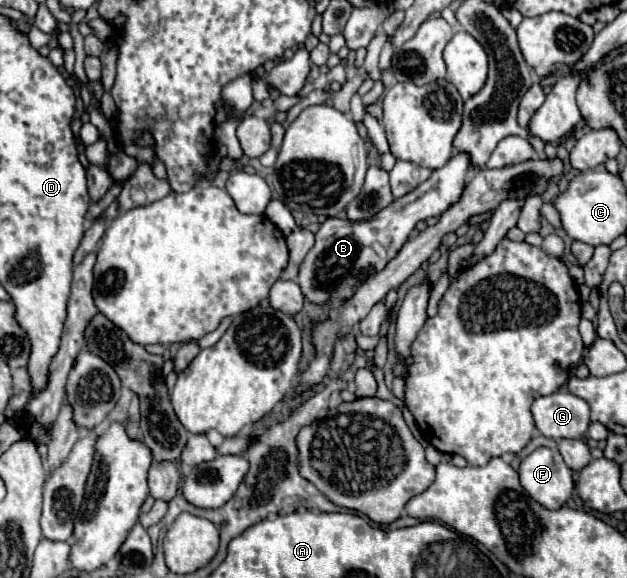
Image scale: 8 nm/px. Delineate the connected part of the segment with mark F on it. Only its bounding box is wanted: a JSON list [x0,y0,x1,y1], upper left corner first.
[519,447,573,509]

